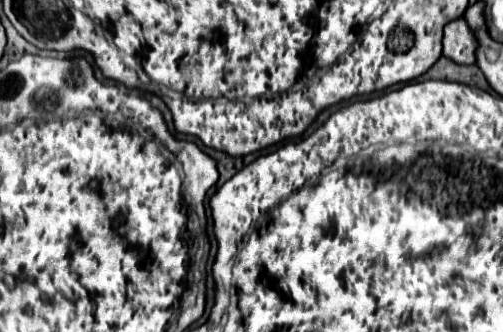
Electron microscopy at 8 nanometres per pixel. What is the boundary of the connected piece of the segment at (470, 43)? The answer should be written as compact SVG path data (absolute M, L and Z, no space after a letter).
M459 18L445 26L443 34L443 56L457 64L475 64L475 50L479 48L469 24Z

